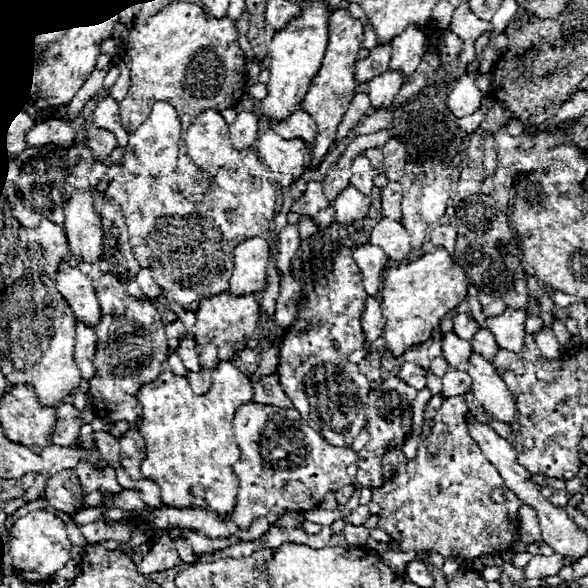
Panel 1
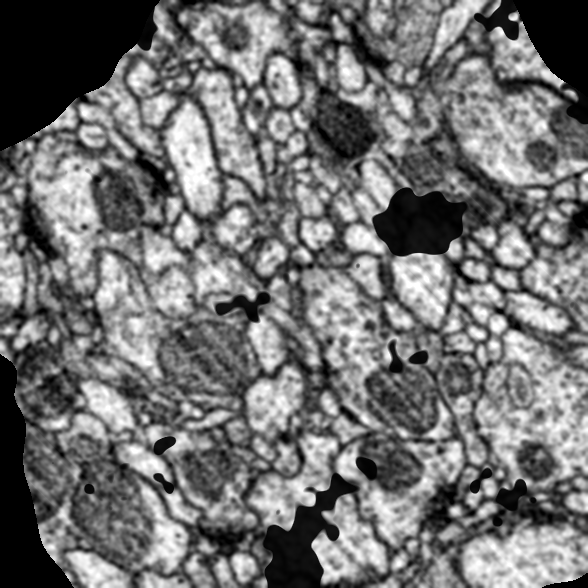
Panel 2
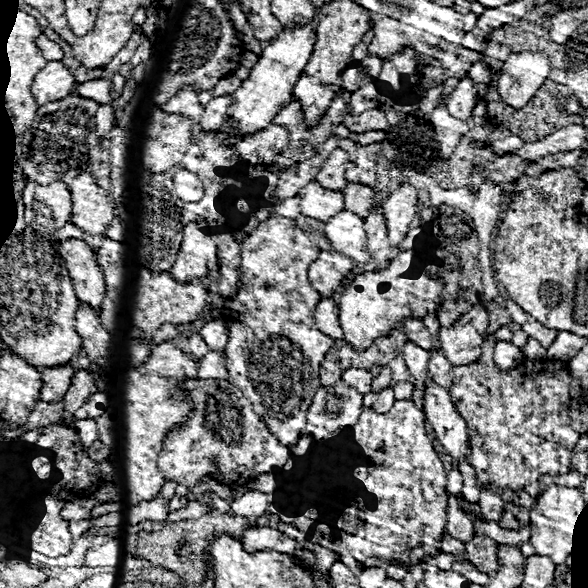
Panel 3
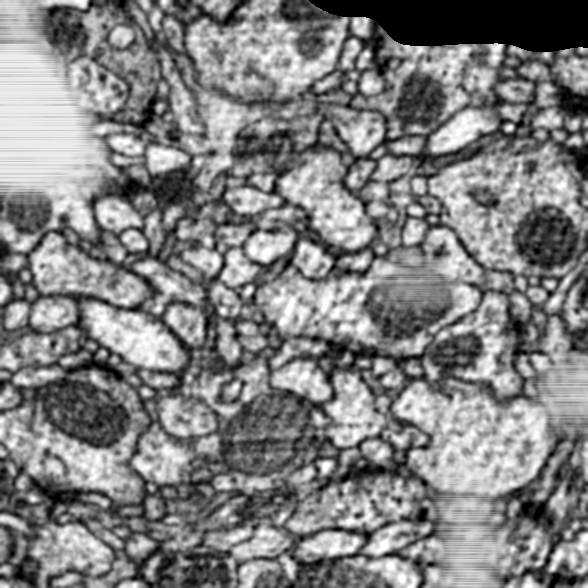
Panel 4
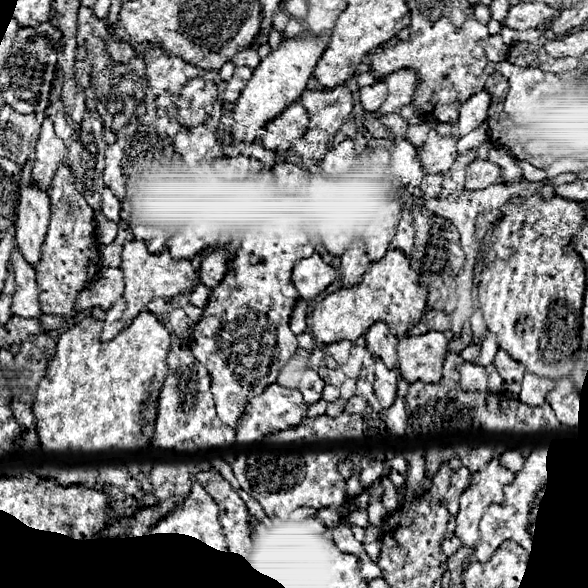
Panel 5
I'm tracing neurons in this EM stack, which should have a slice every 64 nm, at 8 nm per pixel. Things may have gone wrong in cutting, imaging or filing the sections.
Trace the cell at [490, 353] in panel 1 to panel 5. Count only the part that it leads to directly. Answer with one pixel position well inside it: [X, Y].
[396, 420]

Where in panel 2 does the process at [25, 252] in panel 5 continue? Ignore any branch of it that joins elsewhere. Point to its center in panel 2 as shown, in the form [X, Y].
[138, 458]

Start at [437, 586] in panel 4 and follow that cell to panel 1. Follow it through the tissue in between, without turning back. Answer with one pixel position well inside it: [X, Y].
[67, 419]

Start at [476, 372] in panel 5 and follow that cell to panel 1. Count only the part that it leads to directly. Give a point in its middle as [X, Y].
[548, 345]

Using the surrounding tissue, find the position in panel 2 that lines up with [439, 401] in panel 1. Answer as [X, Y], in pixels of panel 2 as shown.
[497, 346]

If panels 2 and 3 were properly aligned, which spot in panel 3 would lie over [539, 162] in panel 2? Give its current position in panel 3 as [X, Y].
[545, 297]

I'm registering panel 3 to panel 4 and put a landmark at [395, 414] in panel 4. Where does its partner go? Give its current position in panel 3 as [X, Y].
[155, 348]

